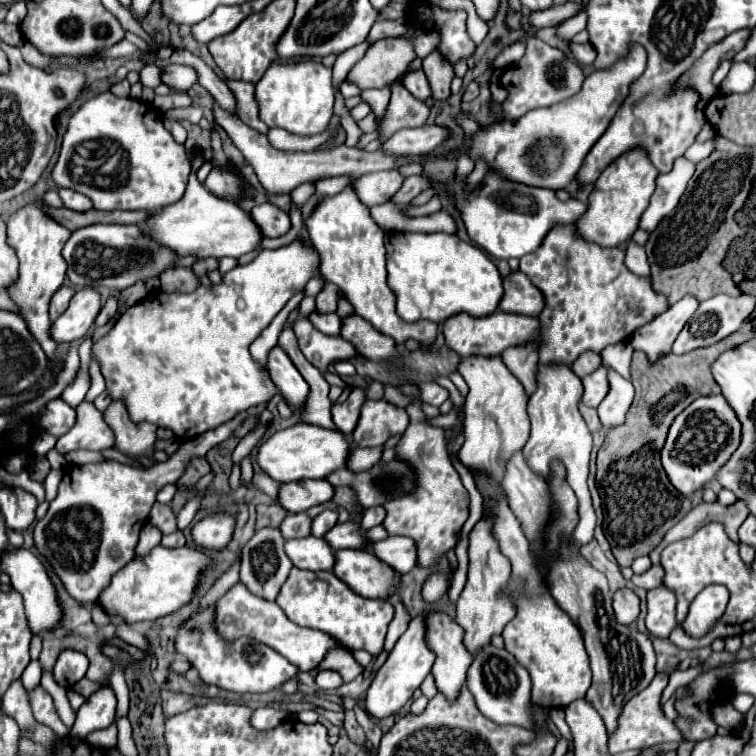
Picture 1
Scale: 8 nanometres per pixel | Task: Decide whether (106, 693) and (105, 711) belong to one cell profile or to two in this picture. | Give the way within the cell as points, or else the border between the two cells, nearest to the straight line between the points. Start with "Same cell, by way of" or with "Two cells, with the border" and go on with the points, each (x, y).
Same cell, by way of (107, 709)

